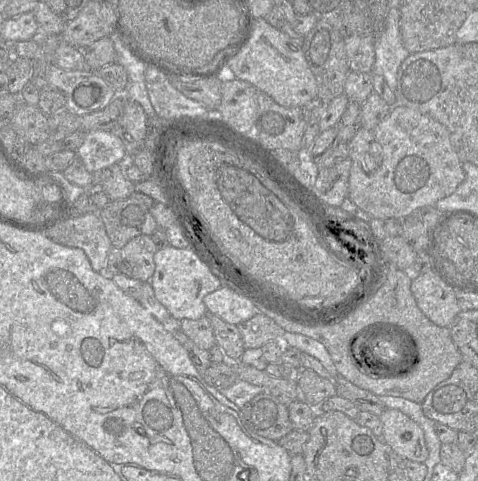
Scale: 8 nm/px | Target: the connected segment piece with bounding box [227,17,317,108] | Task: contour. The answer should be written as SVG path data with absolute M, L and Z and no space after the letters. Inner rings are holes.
M254 17L248 42L228 62L228 76L252 84L259 92L265 93L282 107L310 106L317 98L317 83L302 51L303 40L304 37L292 39L286 33L271 26L265 18Z

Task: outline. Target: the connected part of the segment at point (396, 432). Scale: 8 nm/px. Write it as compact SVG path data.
M385 408L379 416L382 441L390 452L404 460L424 463L428 458L425 435L421 426L398 409Z

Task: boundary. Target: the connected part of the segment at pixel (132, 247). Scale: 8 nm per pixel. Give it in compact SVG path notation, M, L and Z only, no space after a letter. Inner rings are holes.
M140 235L131 239L121 249L120 272L132 279L137 279L141 282L149 282L155 270L153 257L156 251L157 247L152 241L151 236Z

